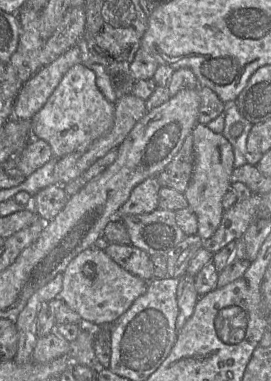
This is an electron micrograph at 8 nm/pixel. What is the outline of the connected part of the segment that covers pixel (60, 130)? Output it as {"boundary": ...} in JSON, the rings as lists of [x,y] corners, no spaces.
{"boundary":[[[78,63],[64,74],[45,105],[30,120],[32,136],[46,141],[52,149],[52,156],[59,160],[69,153],[83,149],[96,139],[107,134],[114,124],[114,110],[114,105],[98,89],[96,74],[82,63]]]}

